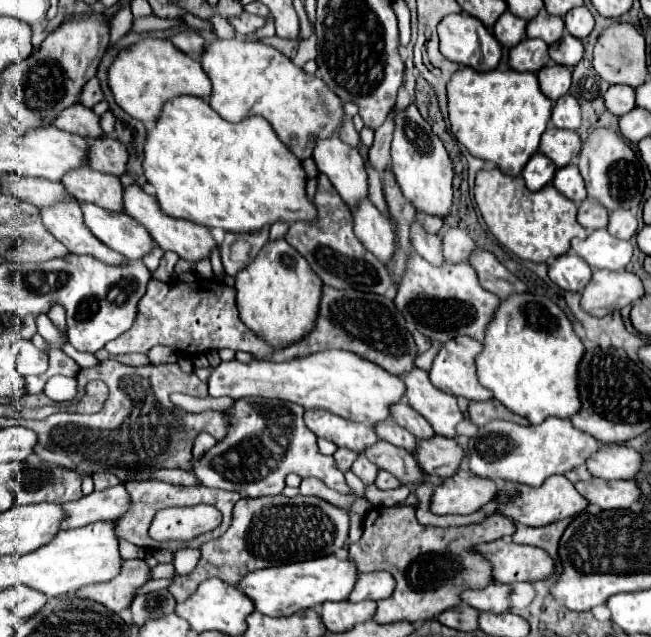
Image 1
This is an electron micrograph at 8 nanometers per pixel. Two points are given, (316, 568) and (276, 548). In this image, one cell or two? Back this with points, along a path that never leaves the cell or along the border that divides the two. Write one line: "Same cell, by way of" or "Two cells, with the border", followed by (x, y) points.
Two cells, with the border (234, 585), (238, 583), (238, 580), (242, 579), (242, 576), (259, 569), (334, 555)

